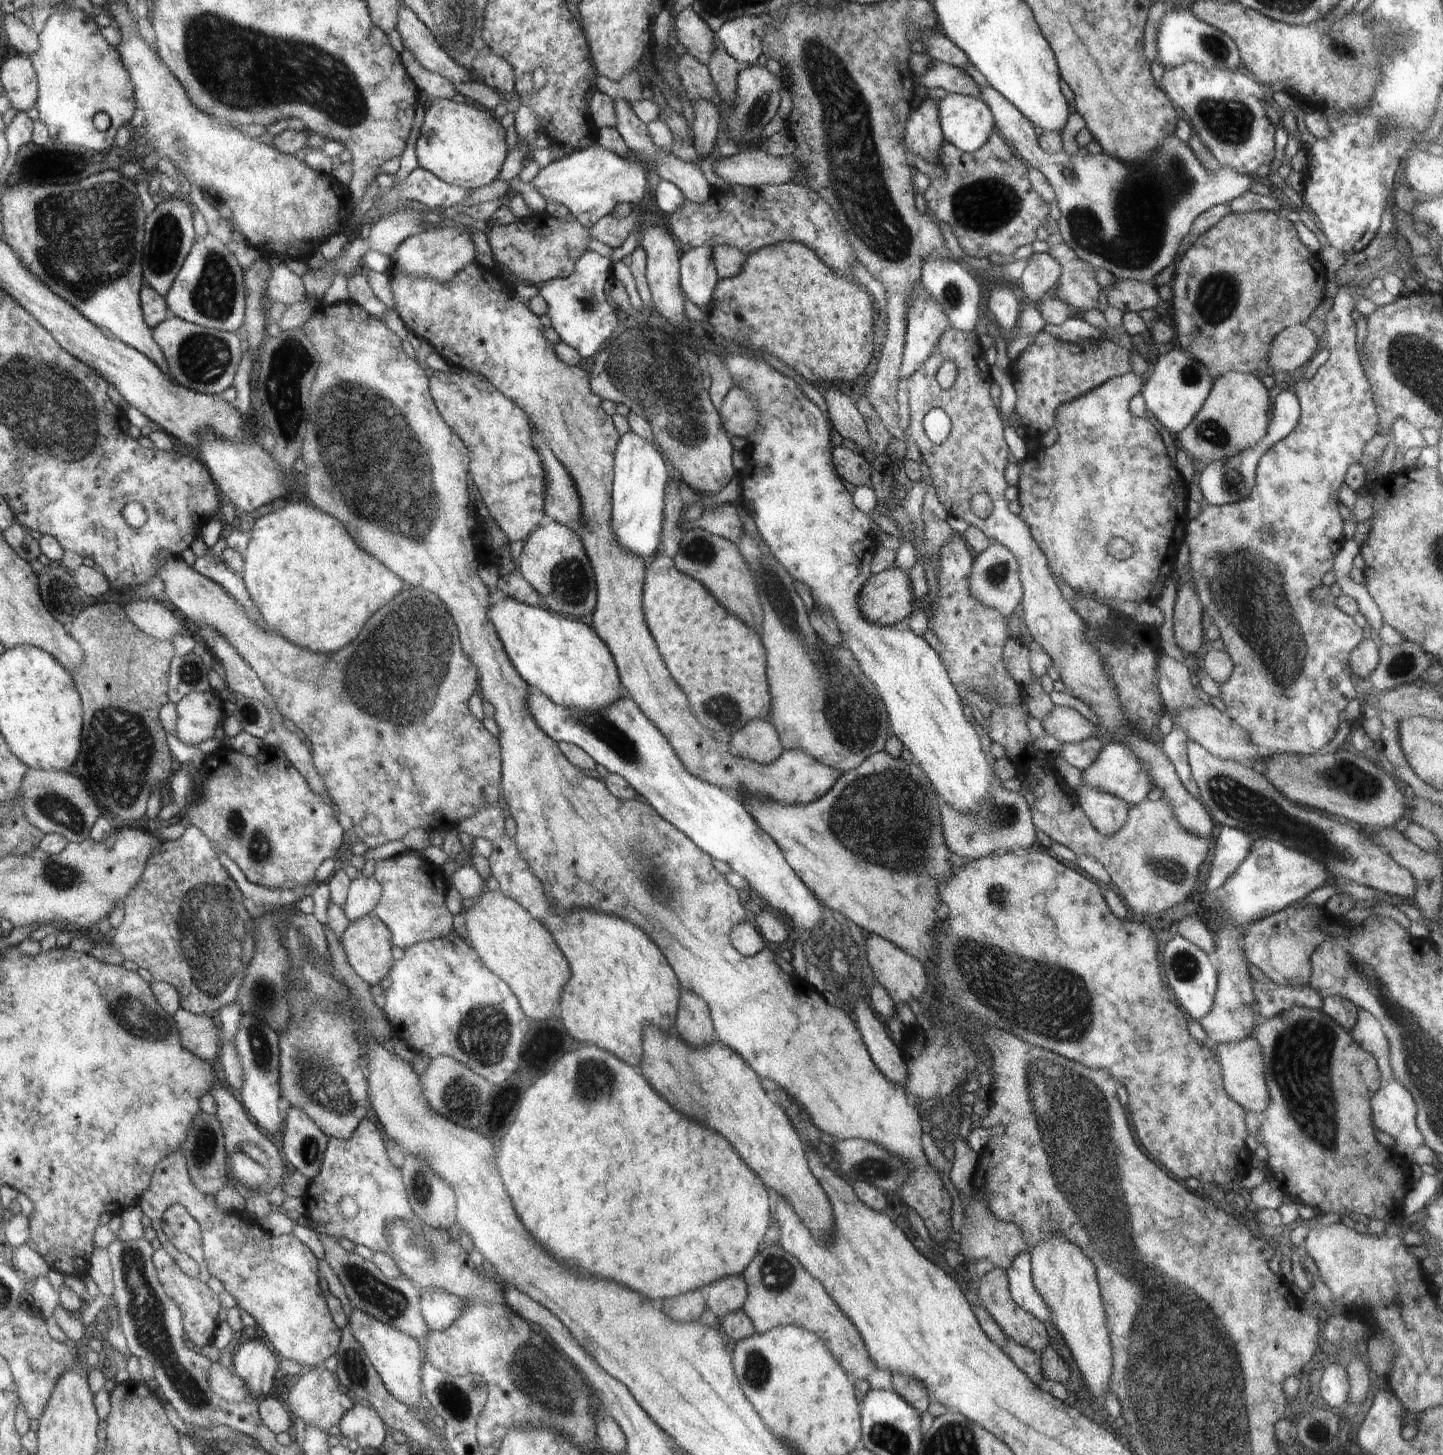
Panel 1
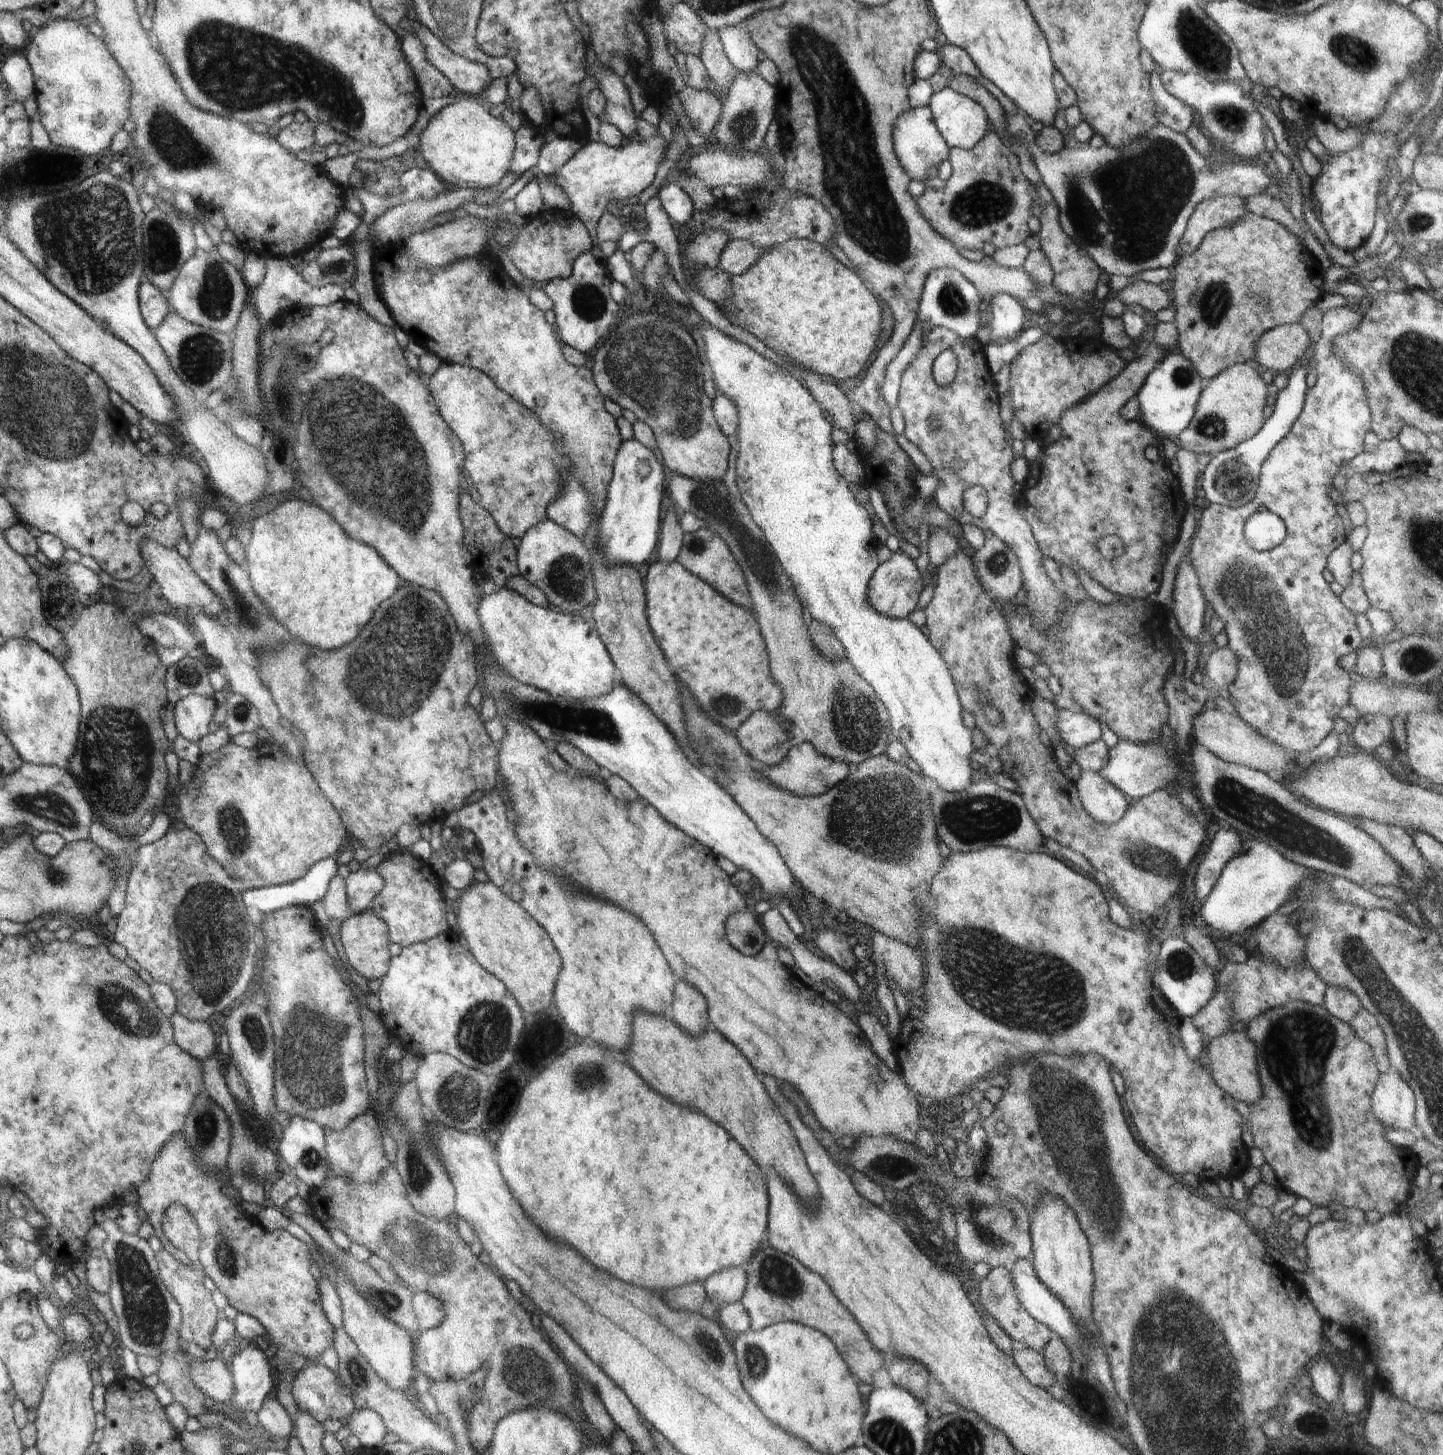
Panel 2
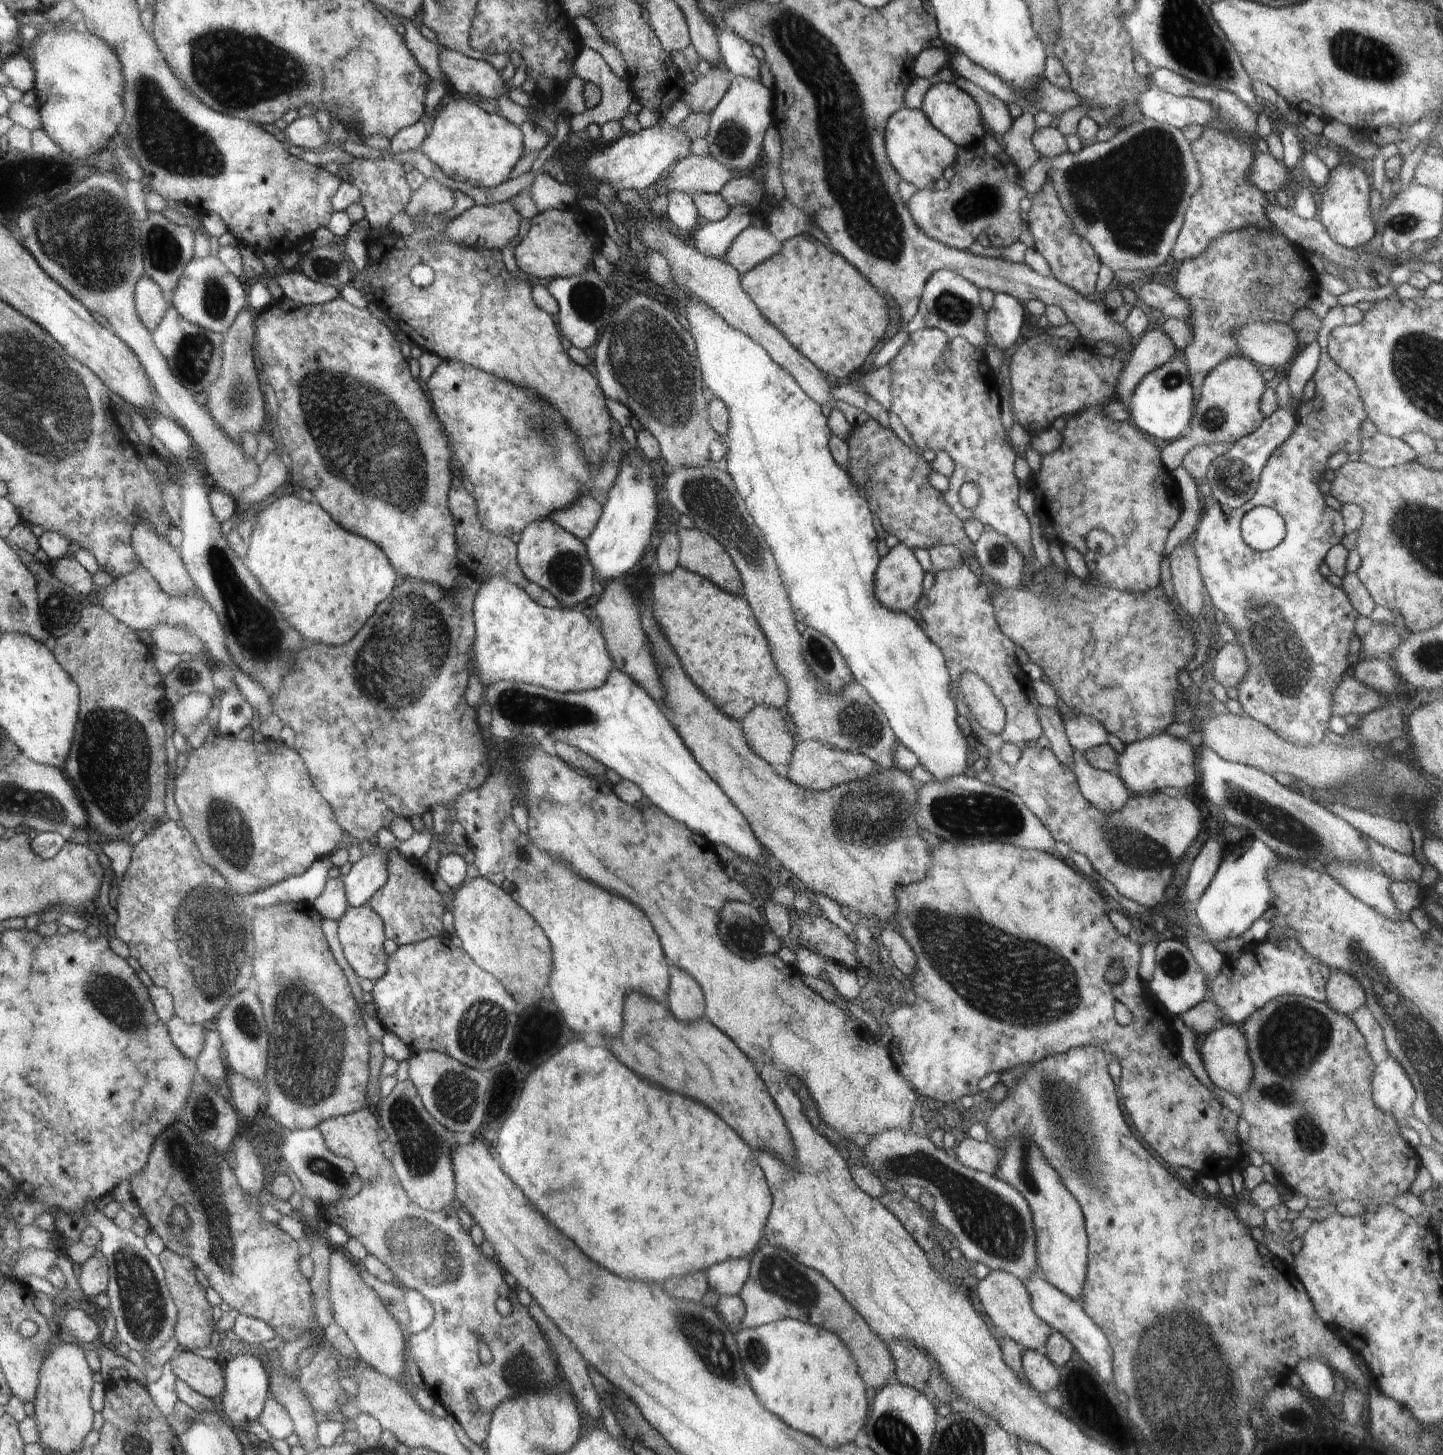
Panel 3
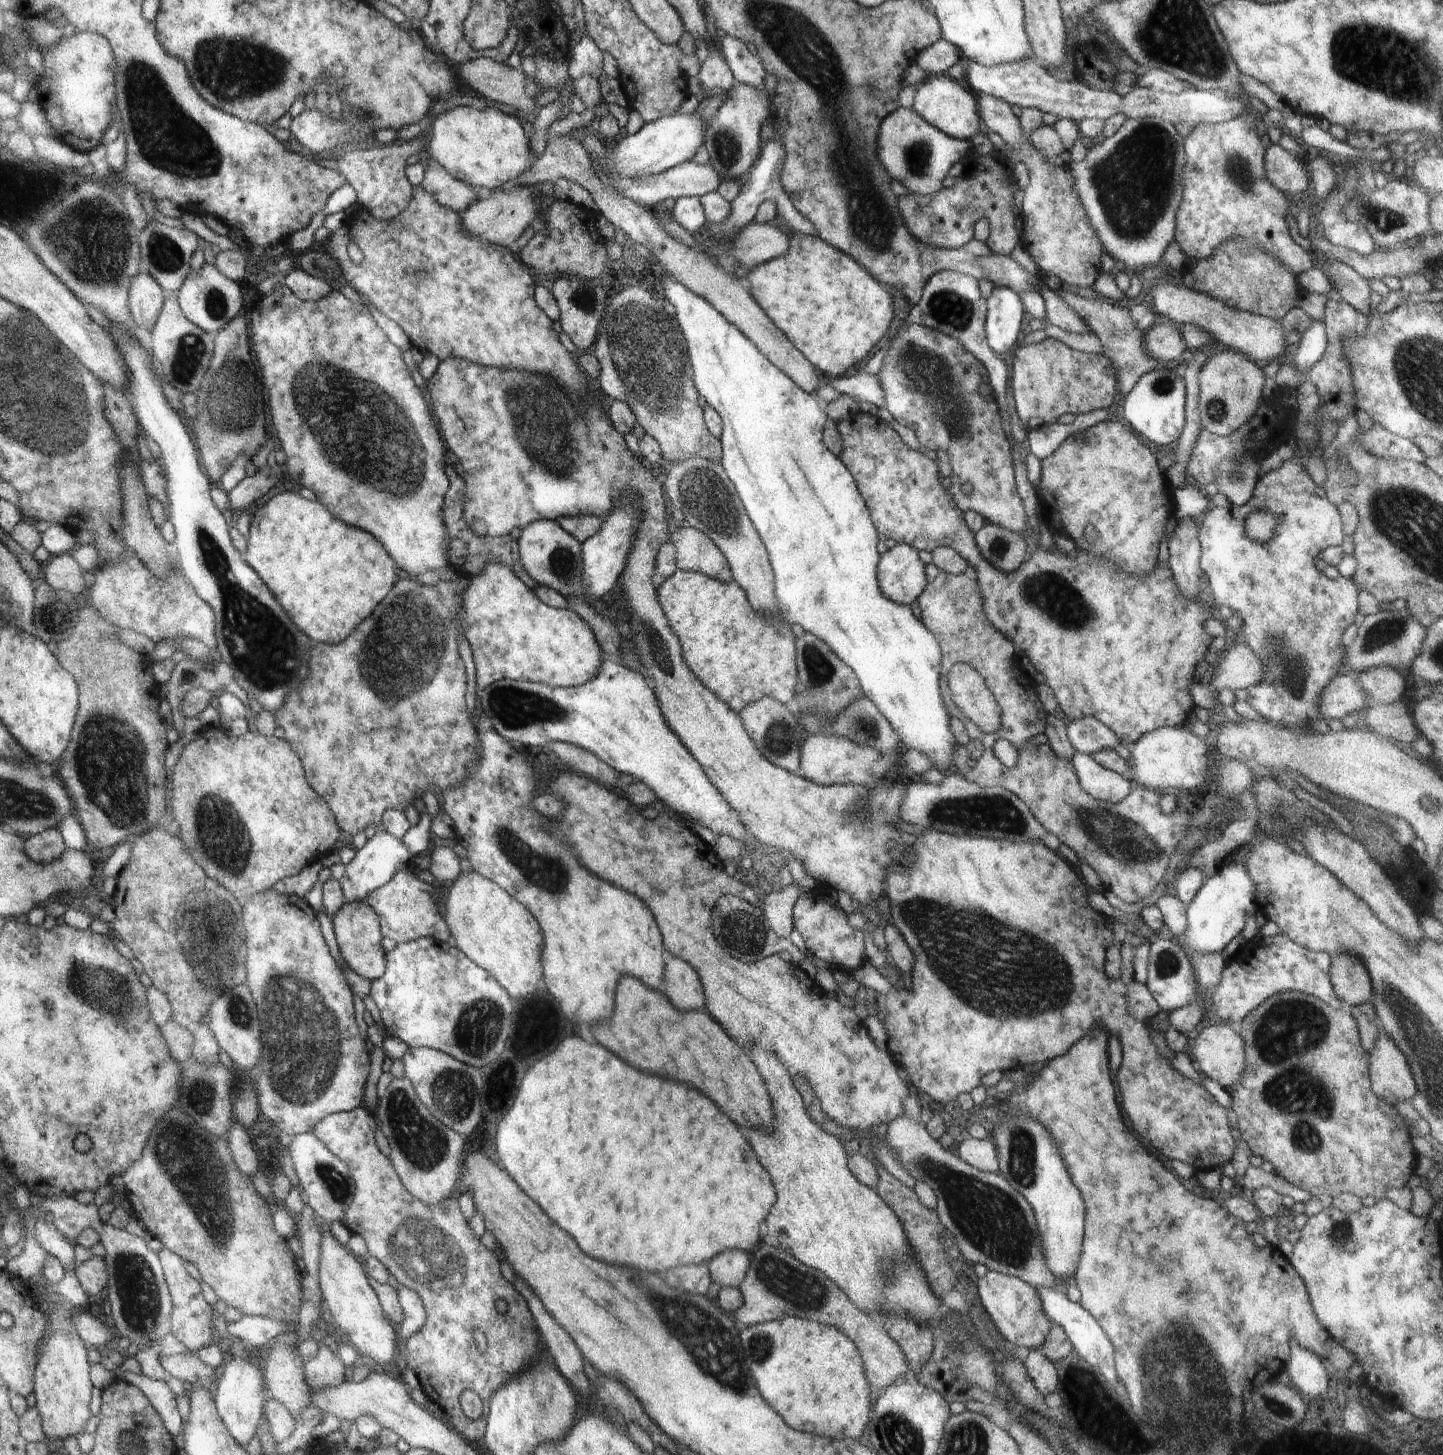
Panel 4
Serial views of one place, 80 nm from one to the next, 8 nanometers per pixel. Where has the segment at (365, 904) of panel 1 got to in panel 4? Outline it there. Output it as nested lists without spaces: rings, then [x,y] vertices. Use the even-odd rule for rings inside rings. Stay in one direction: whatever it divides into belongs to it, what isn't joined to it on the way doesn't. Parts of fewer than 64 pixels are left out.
[[[388,831],[375,834],[369,832],[369,838],[363,848],[356,849],[355,857],[346,865],[344,876],[339,880],[346,901],[363,901],[376,891],[390,882],[398,872],[402,864],[410,862],[412,853]]]

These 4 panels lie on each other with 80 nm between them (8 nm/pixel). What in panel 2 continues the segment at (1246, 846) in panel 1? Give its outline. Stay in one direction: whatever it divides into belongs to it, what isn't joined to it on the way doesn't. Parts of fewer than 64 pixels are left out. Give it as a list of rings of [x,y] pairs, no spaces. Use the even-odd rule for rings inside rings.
[[[1218,830],[1216,832],[1208,852],[1203,854],[1206,856],[1205,859],[1198,866],[1195,880],[1197,906],[1203,904],[1214,889],[1223,866],[1239,854],[1243,838],[1234,830]]]

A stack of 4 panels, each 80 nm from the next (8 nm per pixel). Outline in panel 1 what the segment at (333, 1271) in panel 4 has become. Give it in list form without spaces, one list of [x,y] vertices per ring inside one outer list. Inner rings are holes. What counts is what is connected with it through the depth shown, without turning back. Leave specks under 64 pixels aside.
[[[353,1309],[349,1317],[348,1326],[352,1329],[356,1340],[366,1351],[369,1361],[380,1375],[384,1386],[392,1393],[392,1396],[407,1404],[410,1408],[418,1408],[425,1404],[423,1400],[423,1376],[420,1372],[422,1368],[422,1356],[420,1356],[420,1346],[414,1337],[400,1332],[376,1317],[370,1316],[363,1310]]]

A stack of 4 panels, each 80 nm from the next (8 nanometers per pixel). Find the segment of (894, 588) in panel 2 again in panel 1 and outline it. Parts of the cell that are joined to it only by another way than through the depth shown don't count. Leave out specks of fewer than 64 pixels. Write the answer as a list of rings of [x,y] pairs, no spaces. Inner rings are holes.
[[[894,567],[870,575],[857,600],[869,623],[892,627],[913,612],[916,599],[908,575]]]

